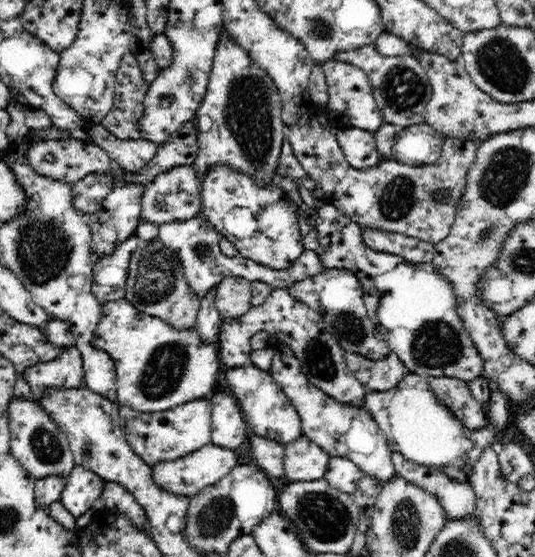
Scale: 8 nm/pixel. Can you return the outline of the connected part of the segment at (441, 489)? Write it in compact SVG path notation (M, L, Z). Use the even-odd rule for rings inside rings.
M393 452L392 462L396 475L414 483L424 491L428 490L438 498L446 510L447 519L468 519L474 516L476 494L468 481L454 481L442 470L407 461L399 452Z

